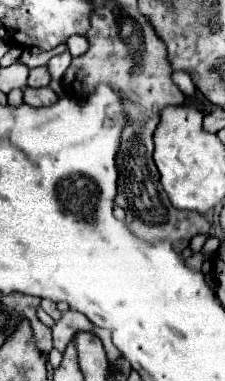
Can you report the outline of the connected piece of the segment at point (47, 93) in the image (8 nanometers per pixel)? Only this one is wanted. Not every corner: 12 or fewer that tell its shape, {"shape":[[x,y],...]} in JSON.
{"shape":[[24,88],[24,104],[48,106],[58,96],[52,88]]}

